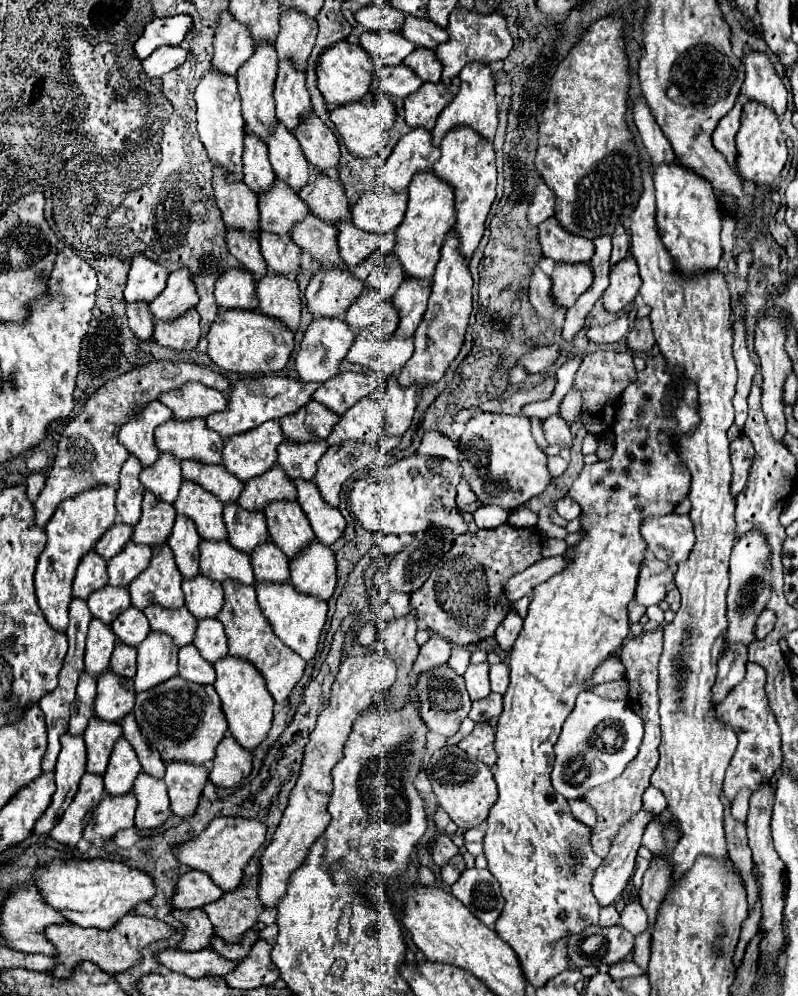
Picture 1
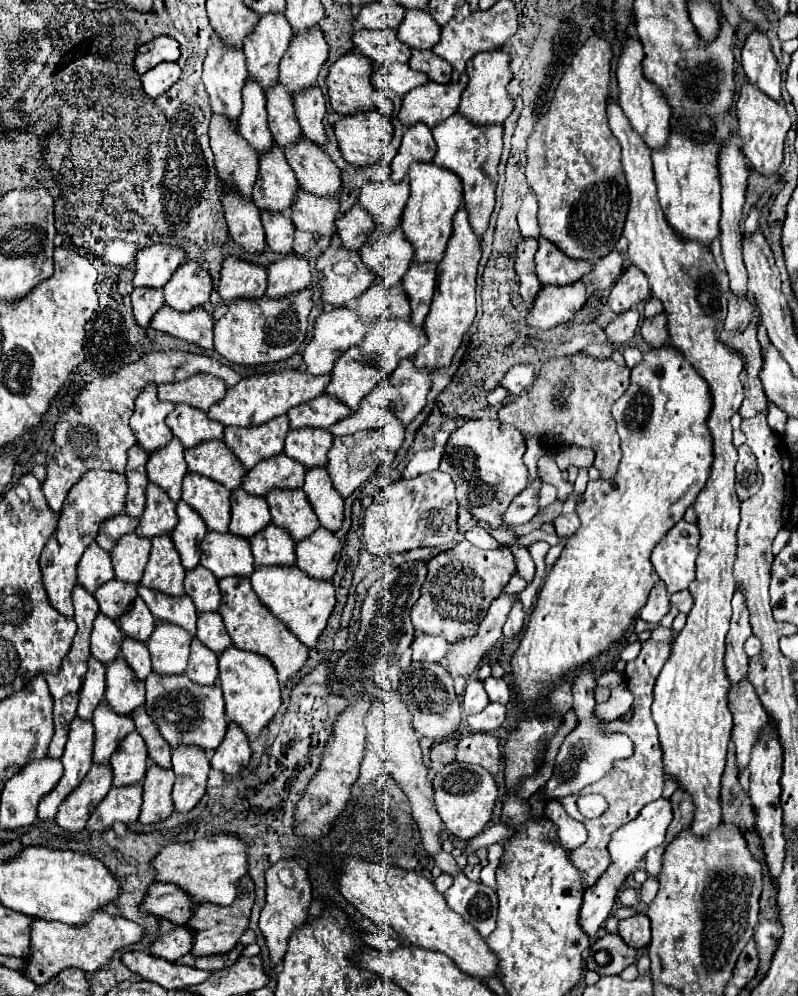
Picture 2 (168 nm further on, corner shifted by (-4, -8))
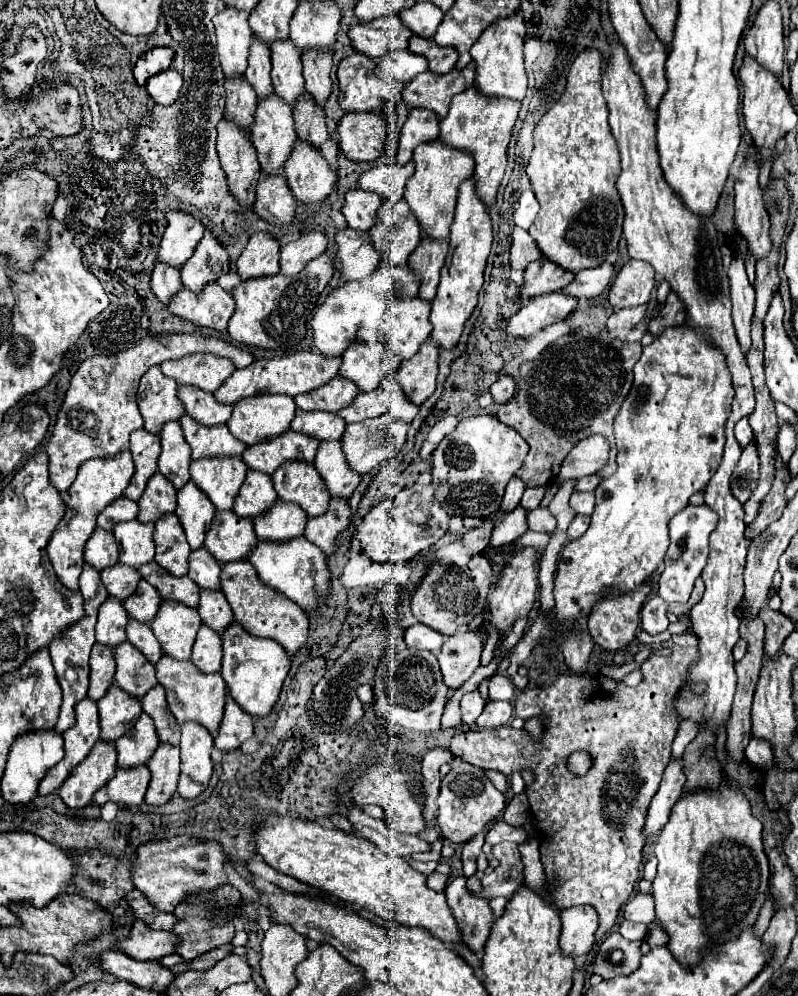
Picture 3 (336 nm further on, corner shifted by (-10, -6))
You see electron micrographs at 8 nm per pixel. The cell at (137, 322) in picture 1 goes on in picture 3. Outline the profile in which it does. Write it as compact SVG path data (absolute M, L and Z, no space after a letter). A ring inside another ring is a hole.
M156 265L152 271L152 277L150 277L150 289L160 303L168 303L172 299L172 295L182 289L180 271L174 271L174 267Z

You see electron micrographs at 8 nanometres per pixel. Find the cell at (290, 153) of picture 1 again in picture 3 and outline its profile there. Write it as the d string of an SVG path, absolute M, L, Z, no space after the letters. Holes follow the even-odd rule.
M286 41L286 43L274 43L270 47L272 51L272 85L274 93L286 101L290 107L296 105L298 97L302 97L304 91L304 79L302 79L302 61L298 55L298 49Z

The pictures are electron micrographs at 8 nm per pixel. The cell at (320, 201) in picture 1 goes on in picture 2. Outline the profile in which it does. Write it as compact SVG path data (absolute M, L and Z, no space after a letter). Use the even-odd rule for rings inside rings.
M300 137L296 145L288 145L288 165L294 169L298 185L314 195L338 195L340 193L340 169L334 165L330 155L312 145L308 137Z

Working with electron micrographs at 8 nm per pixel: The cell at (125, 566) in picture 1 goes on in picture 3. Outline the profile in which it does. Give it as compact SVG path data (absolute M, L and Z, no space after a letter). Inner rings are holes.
M118 523L114 527L114 537L120 549L120 563L128 567L142 567L154 559L154 525L150 523Z

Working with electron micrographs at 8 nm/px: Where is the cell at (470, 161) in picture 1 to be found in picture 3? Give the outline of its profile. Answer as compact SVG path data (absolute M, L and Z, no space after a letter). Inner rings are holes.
M472 87L470 91L456 95L450 103L448 115L444 119L440 119L442 143L452 149L466 151L474 157L476 195L486 207L492 207L496 203L496 191L498 191L500 179L506 169L506 149L508 149L508 143L512 137L512 127L516 123L518 109L520 109L520 101L484 97L476 91L476 87Z

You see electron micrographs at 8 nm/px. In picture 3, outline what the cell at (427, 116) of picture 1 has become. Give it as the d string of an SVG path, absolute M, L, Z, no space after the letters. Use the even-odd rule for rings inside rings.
M468 63L462 71L454 69L446 75L434 75L432 71L426 71L404 87L404 103L410 109L430 109L438 115L438 119L442 119L448 115L452 97L472 87L474 73L474 63Z

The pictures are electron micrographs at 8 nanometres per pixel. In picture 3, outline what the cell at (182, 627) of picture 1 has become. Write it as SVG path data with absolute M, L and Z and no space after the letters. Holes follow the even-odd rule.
M154 561L148 565L142 565L138 571L142 579L146 579L150 585L156 587L162 601L176 601L186 607L198 609L200 591L190 577L182 577L182 579L172 577L166 571L162 571L162 567L158 567Z

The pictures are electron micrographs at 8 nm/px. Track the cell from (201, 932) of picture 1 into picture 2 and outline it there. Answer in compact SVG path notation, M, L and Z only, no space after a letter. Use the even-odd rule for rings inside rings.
M158 919L158 939L150 943L150 953L166 961L176 961L192 949L192 933L184 925L170 925L170 921Z

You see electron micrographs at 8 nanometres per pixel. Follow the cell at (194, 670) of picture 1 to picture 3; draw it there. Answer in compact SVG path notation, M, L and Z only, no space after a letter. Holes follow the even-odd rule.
M202 625L194 643L192 663L204 673L218 673L222 663L222 639L216 631Z

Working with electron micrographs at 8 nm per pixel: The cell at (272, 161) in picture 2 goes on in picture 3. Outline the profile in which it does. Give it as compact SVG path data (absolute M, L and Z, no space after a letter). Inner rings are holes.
M270 95L270 99L266 99L266 103L258 103L254 117L256 117L256 121L254 121L252 139L254 139L254 147L258 151L260 171L268 173L268 175L284 175L284 163L292 155L294 141L298 139L294 133L294 121L292 121L290 107L286 107L286 103L282 103L282 99L278 99L276 95Z

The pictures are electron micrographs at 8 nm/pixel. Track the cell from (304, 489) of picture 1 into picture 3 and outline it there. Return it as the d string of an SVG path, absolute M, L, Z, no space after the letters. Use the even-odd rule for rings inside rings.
M322 443L318 447L314 467L320 473L320 477L326 483L326 489L330 497L338 499L350 499L352 491L360 483L360 475L354 475L346 467L346 459L342 455L342 443Z

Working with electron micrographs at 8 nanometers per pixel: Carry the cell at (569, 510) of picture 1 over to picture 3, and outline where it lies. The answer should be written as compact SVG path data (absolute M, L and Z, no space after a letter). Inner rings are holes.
M576 515L568 527L568 537L570 539L578 539L580 535L586 533L586 529L590 527L590 517L588 515Z

